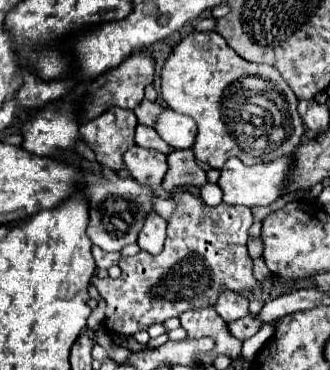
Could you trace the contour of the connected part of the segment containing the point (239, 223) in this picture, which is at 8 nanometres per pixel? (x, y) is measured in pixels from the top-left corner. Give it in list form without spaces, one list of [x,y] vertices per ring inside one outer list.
[[[183,192],[183,194],[173,194],[173,200],[177,208],[173,210],[171,218],[167,220],[167,240],[165,248],[161,254],[153,256],[149,252],[139,252],[131,258],[123,258],[123,270],[119,278],[105,278],[93,280],[93,286],[99,290],[101,298],[107,302],[107,316],[105,316],[105,326],[109,330],[115,330],[117,334],[123,336],[133,336],[135,332],[147,330],[155,322],[165,322],[167,318],[181,316],[185,310],[195,310],[195,308],[205,308],[213,306],[217,296],[223,290],[233,290],[245,298],[259,298],[263,302],[277,298],[279,294],[285,294],[293,288],[289,288],[291,280],[271,276],[265,280],[263,290],[253,278],[253,260],[247,254],[247,240],[249,240],[249,226],[253,224],[253,214],[247,206],[229,206],[229,204],[219,204],[219,206],[207,206],[199,196]]]

